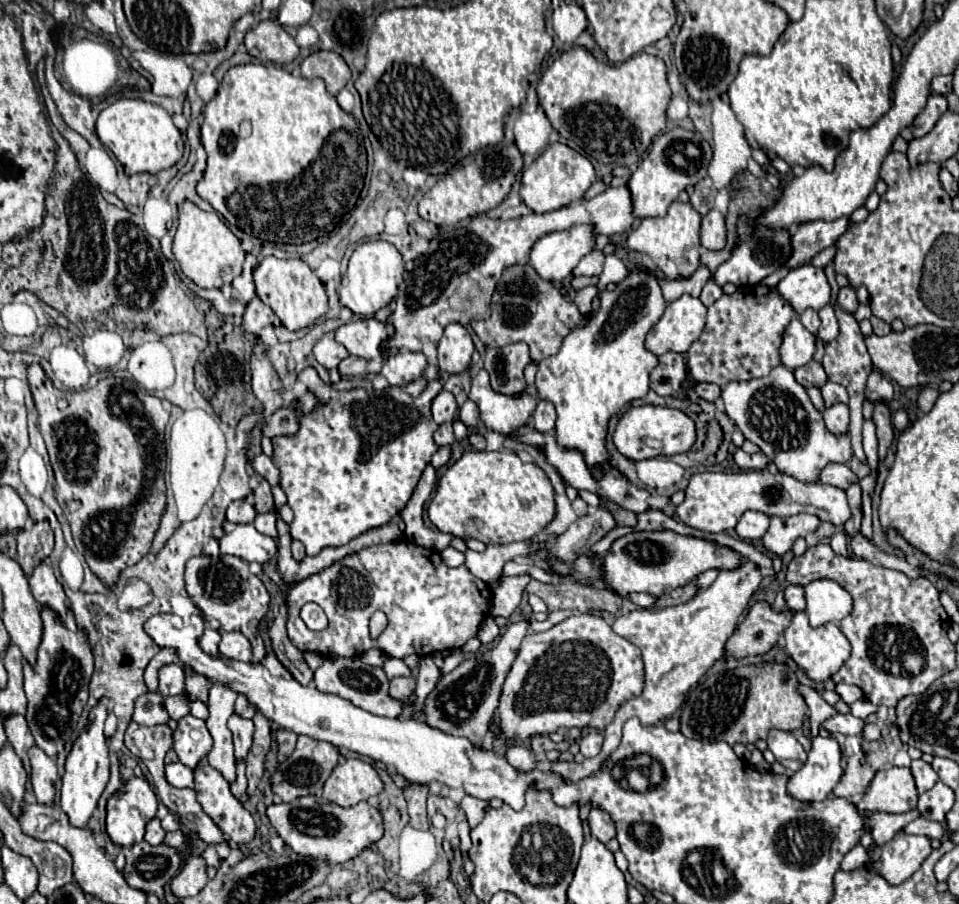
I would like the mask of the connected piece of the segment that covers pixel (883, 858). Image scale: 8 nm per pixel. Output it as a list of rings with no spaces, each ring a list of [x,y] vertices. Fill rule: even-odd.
[[[896,833],[886,845],[880,847],[880,855],[872,861],[872,869],[888,883],[900,885],[904,879],[912,877],[924,859],[930,855],[932,845],[930,839],[924,835],[908,835]]]

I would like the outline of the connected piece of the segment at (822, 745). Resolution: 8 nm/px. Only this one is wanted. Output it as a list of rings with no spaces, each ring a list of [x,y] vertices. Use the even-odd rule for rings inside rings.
[[[816,737],[812,739],[812,751],[808,753],[806,763],[794,771],[788,777],[788,795],[794,799],[800,799],[802,803],[814,803],[814,801],[824,801],[830,791],[836,787],[836,783],[842,777],[842,765],[840,765],[840,747],[834,737]]]

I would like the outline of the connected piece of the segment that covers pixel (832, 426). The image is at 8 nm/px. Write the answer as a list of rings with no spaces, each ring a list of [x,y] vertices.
[[[844,403],[832,405],[822,415],[824,415],[824,423],[826,423],[828,431],[832,431],[832,435],[846,435],[848,433],[850,415],[848,415],[848,407]]]

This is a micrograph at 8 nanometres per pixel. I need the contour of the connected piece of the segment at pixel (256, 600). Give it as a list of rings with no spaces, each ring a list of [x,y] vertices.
[[[218,555],[218,557],[192,557],[186,563],[186,591],[190,593],[190,599],[198,607],[204,619],[216,619],[224,631],[240,631],[248,637],[254,651],[254,663],[258,663],[264,655],[264,643],[258,631],[260,619],[266,615],[270,607],[270,595],[262,581],[248,569],[248,563],[244,563],[238,557],[232,555]]]

